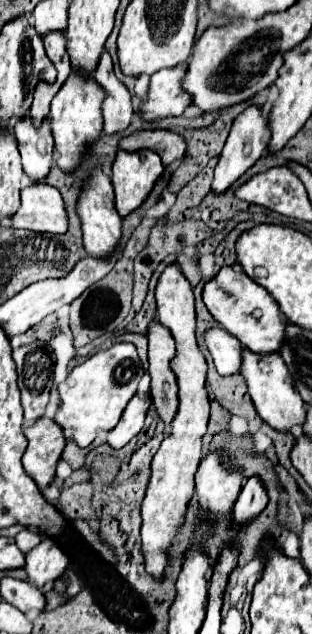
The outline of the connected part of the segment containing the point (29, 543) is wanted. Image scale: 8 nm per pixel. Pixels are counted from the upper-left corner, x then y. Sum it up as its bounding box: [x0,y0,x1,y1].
[16,529,42,553]

